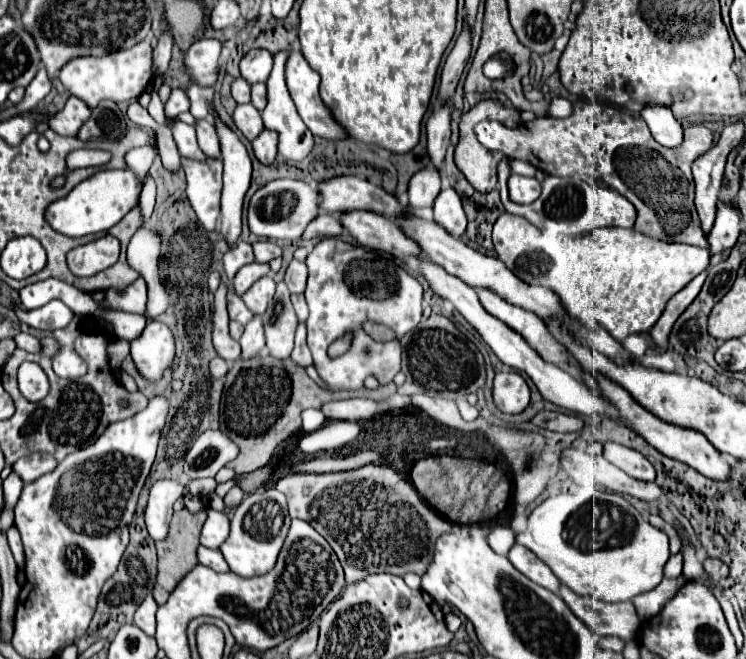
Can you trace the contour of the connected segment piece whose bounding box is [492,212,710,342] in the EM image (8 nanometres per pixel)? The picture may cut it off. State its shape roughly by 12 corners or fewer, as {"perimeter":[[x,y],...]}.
{"perimeter":[[496,220],[498,258],[618,342],[708,268],[628,228],[552,244]]}

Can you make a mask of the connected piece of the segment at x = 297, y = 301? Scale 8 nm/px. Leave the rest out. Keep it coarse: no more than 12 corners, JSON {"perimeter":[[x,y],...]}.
{"perimeter":[[292,294],[292,304],[298,320],[308,318],[304,294]]}

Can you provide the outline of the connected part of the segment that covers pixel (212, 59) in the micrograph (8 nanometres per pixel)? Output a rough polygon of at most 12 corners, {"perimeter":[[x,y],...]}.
{"perimeter":[[198,40],[186,54],[192,80],[214,86],[222,44]]}

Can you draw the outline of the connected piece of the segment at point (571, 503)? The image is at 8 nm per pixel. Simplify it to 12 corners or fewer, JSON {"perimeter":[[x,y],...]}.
{"perimeter":[[620,494],[544,500],[516,544],[576,594],[662,582],[668,538]]}

